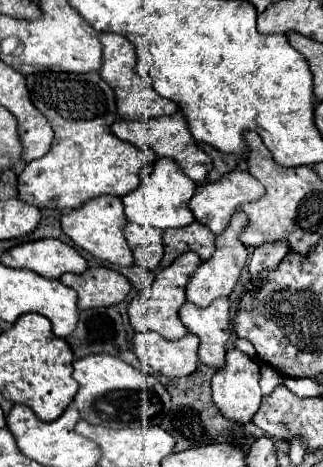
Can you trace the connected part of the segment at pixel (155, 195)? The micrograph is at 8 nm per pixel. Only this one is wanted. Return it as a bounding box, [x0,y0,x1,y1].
[122,158,196,230]

